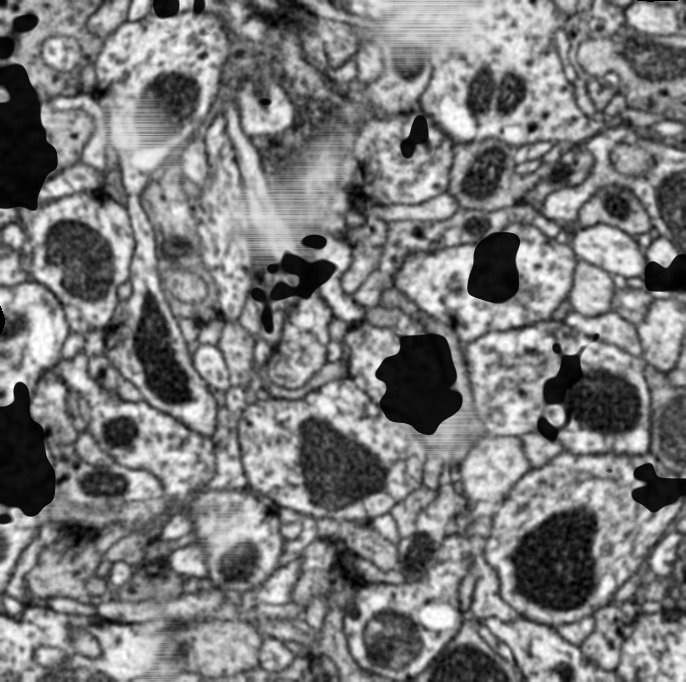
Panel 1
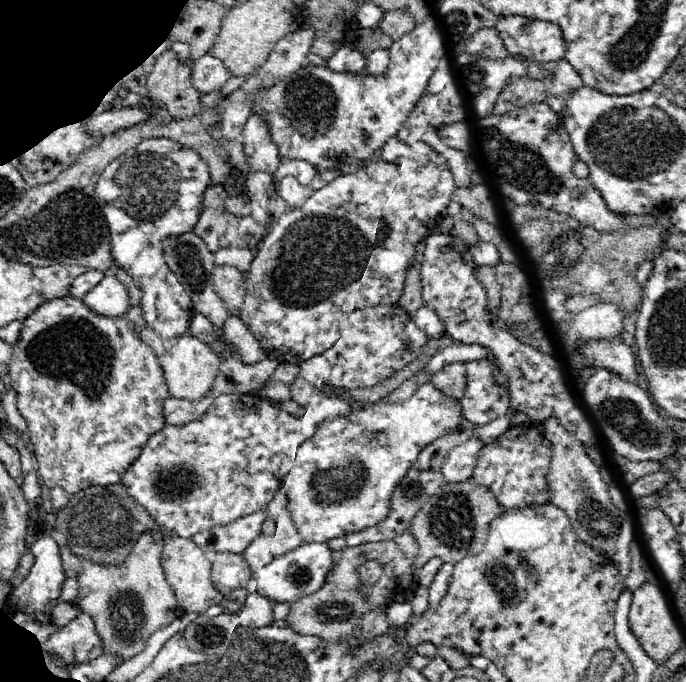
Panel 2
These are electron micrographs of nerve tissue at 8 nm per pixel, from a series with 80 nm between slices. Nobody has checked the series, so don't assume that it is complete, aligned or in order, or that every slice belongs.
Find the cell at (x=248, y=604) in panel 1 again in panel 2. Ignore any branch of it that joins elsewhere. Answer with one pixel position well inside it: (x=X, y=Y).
(x=262, y=157)

